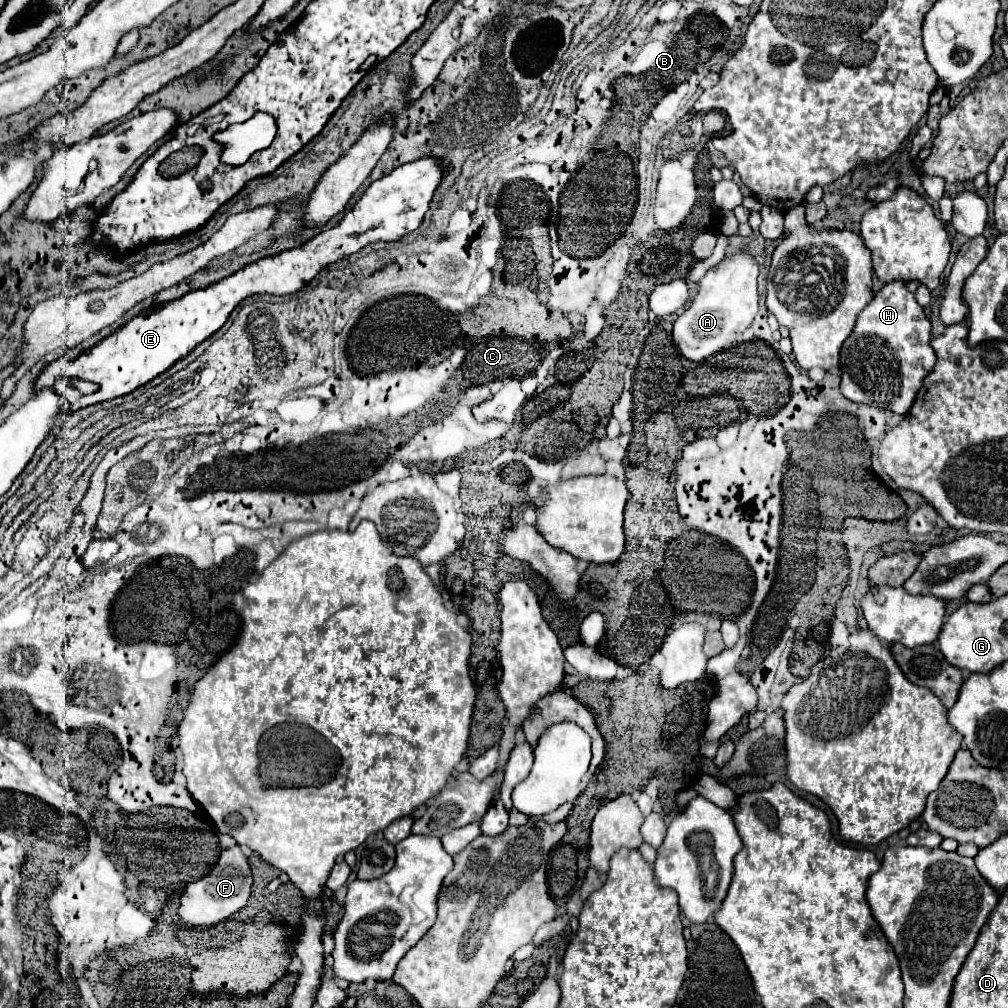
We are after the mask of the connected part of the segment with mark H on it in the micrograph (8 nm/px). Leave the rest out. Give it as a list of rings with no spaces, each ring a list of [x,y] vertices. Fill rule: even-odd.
[[[886,284],[874,294],[866,310],[860,312],[854,332],[842,346],[842,394],[852,402],[878,406],[904,416],[914,404],[924,376],[930,374],[936,362],[934,348],[930,346],[930,332],[932,324],[906,284]]]

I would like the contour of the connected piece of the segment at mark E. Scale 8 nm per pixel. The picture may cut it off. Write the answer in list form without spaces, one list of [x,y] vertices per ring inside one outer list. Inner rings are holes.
[[[438,156],[420,158],[420,160],[414,160],[410,164],[396,168],[388,176],[372,182],[370,188],[362,194],[362,198],[354,204],[354,208],[332,230],[324,230],[316,234],[312,240],[308,240],[306,244],[296,246],[292,250],[284,250],[274,256],[264,256],[258,262],[244,266],[236,274],[230,274],[210,284],[208,288],[192,290],[184,294],[182,298],[176,298],[162,306],[142,310],[134,320],[130,320],[120,330],[116,330],[114,334],[98,342],[92,350],[84,352],[74,362],[56,360],[50,366],[46,366],[46,370],[36,380],[36,388],[56,386],[56,390],[64,396],[72,412],[78,408],[96,404],[96,402],[112,400],[128,392],[134,392],[138,386],[150,382],[152,378],[168,370],[176,360],[188,356],[200,342],[204,342],[208,336],[220,330],[224,322],[228,320],[230,312],[248,296],[294,294],[302,290],[328,264],[338,262],[340,258],[352,256],[368,244],[396,242],[404,238],[406,234],[414,232],[422,224],[424,214],[430,208],[432,194],[440,186],[444,172],[446,172],[446,166],[442,158]],[[74,376],[100,384],[98,392],[90,396],[82,396],[80,392],[76,392],[70,386],[70,382],[64,380],[64,378],[74,378]]]

